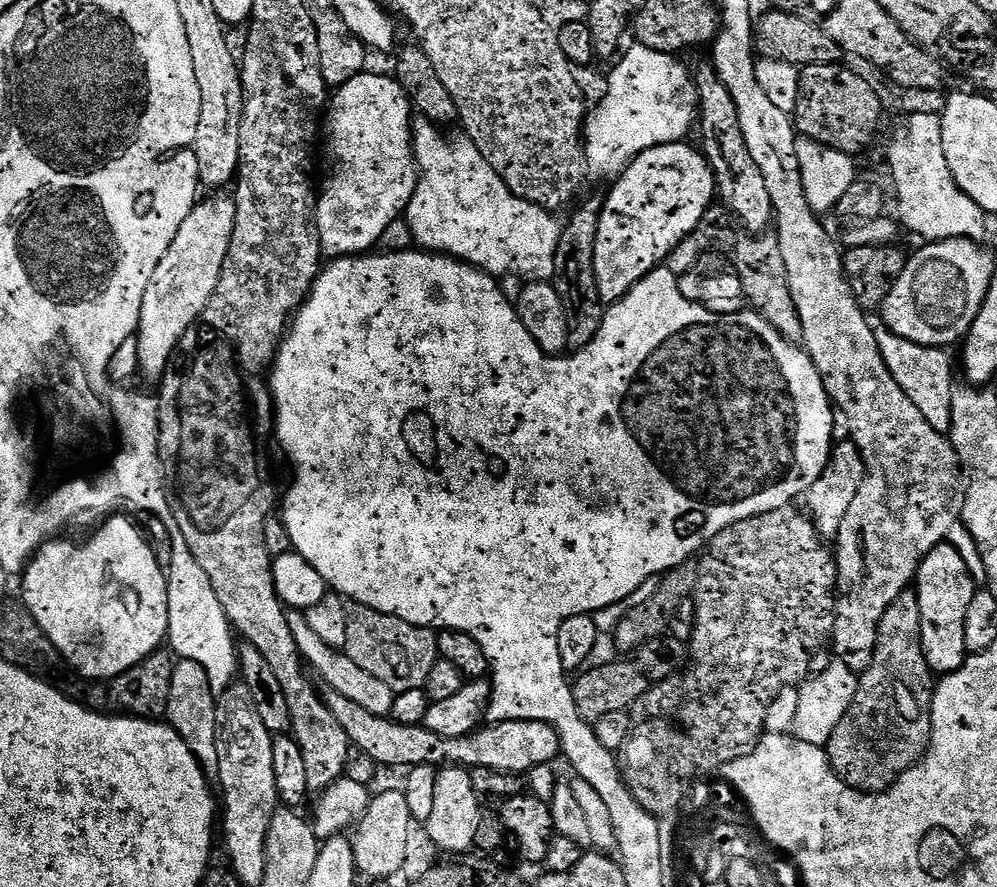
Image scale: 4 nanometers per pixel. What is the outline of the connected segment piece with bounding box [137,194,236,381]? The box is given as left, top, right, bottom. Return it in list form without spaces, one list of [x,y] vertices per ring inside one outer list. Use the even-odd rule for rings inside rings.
[[[216,194],[213,200],[201,199],[197,203],[186,222],[178,226],[170,250],[166,250],[158,270],[154,270],[154,278],[150,278],[150,286],[146,286],[137,344],[140,368],[152,380],[159,381],[168,371],[186,330],[194,327],[210,298],[214,298],[236,225],[236,201],[224,195],[228,194]]]

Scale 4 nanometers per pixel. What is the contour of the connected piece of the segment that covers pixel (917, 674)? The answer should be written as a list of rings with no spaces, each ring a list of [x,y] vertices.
[[[909,590],[898,594],[898,598],[890,602],[886,614],[882,614],[874,662],[870,662],[865,672],[859,673],[854,702],[850,702],[850,710],[846,710],[842,722],[834,726],[834,734],[830,734],[826,751],[838,778],[859,792],[884,792],[902,773],[914,767],[924,757],[932,737],[933,691],[934,673],[922,650],[922,610],[918,610],[915,591]]]

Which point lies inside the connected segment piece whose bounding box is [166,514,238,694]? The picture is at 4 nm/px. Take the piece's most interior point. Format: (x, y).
(198, 629)

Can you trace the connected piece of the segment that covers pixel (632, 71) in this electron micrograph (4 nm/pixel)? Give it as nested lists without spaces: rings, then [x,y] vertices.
[[[633,43],[631,47],[628,53],[625,51],[615,61],[616,69],[608,76],[608,93],[601,98],[600,105],[593,112],[591,109],[584,118],[584,162],[587,175],[591,179],[593,176],[596,180],[615,181],[616,177],[625,172],[635,156],[641,156],[646,150],[659,144],[681,143],[691,128],[693,131],[698,120],[696,86],[690,72],[676,61],[679,59],[671,52],[650,50],[641,44]]]

